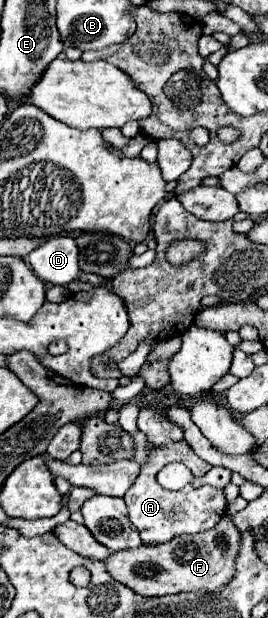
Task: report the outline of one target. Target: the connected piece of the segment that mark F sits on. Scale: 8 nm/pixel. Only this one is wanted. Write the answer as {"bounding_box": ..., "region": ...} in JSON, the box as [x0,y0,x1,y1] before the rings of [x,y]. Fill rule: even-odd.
{"bounding_box":[105,514,241,596],"region":[[[225,514],[219,524],[207,532],[183,534],[175,540],[155,546],[139,546],[113,552],[105,564],[111,576],[141,596],[167,596],[179,592],[217,592],[235,576],[235,556],[239,552],[241,532]]]}

